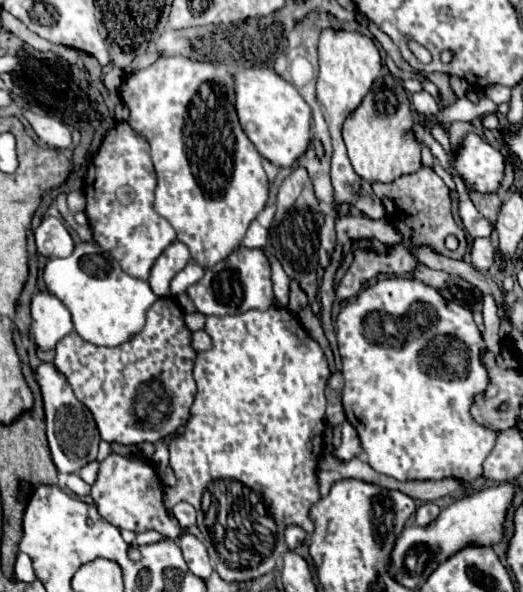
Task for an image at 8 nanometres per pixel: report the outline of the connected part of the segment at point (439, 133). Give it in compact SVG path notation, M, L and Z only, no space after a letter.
M437 125L432 129L431 134L442 145L442 147L448 153L450 158L453 158L454 154L450 147L448 133L441 126Z

